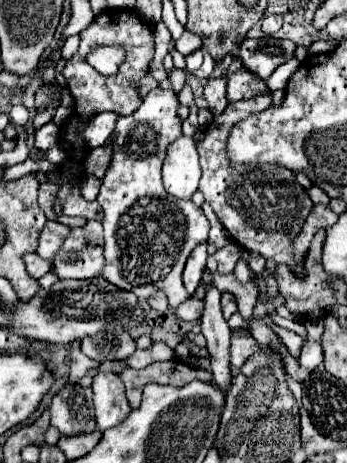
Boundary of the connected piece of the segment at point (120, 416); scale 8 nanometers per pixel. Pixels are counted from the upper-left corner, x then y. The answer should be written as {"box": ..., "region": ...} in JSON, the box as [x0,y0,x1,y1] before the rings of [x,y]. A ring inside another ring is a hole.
{"box":[93,373,131,431],"region":[[[97,373],[93,379],[93,405],[95,405],[95,421],[101,431],[119,425],[131,411],[125,387],[119,375],[115,373]]]}

